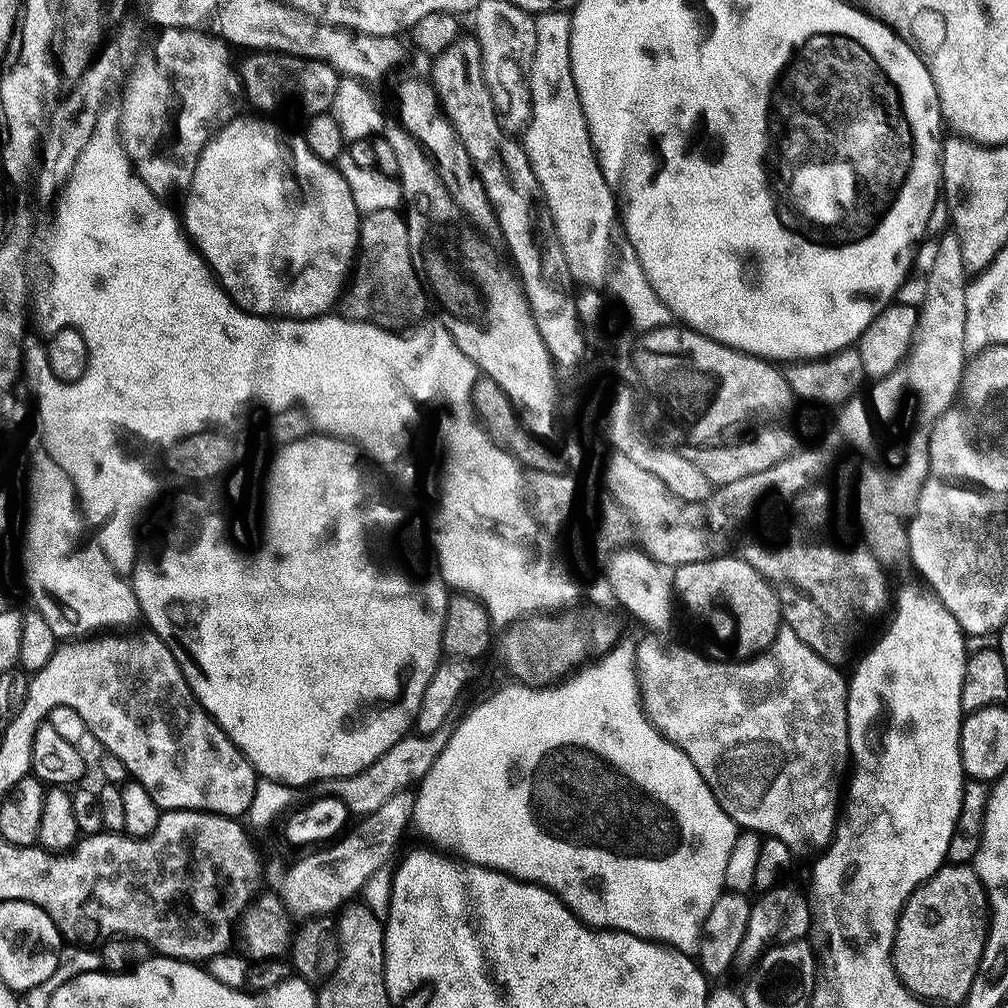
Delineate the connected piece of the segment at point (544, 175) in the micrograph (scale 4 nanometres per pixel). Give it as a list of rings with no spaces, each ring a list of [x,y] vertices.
[[[568,12],[539,13],[536,16],[536,29],[538,50],[532,67],[532,120],[528,123],[527,132],[523,133],[522,143],[530,158],[530,166],[540,183],[547,215],[548,212],[552,215],[550,223],[560,239],[560,246],[566,256],[572,279],[581,289],[602,292],[615,303],[617,300],[633,324],[640,328],[641,333],[667,328],[674,320],[672,311],[668,309],[666,302],[662,302],[662,298],[658,298],[658,294],[654,294],[654,286],[650,286],[646,270],[642,270],[642,262],[638,262],[634,246],[621,231],[618,197],[606,182],[592,145],[582,98],[574,82],[571,15]]]

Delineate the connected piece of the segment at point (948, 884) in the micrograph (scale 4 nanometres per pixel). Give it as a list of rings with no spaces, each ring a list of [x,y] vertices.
[[[954,864],[941,868],[908,899],[904,913],[900,916],[896,941],[892,947],[892,961],[898,978],[915,996],[933,1005],[963,1005],[974,986],[974,978],[978,978],[991,926],[992,909],[988,903],[988,892],[984,889],[975,867]]]

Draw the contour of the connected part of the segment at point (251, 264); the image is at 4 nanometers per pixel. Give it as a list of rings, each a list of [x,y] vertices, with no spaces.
[[[239,118],[233,119],[231,122],[224,125],[219,132],[213,136],[212,140],[207,146],[204,147],[204,153],[202,158],[198,162],[198,170],[194,174],[194,182],[191,188],[186,193],[186,199],[183,201],[184,212],[182,208],[182,223],[192,241],[196,246],[196,250],[201,252],[204,256],[204,261],[208,263],[208,267],[212,269],[212,272],[219,280],[220,285],[228,292],[228,295],[232,297],[232,300],[239,308],[244,308],[247,312],[252,312],[255,316],[271,316],[273,318],[287,318],[290,320],[315,320],[319,317],[329,315],[339,305],[345,291],[346,285],[349,283],[350,277],[354,271],[354,265],[356,263],[356,257],[360,250],[360,225],[362,223],[362,214],[358,210],[358,206],[354,206],[354,194],[350,194],[350,186],[346,186],[346,178],[340,173],[339,167],[327,164],[322,158],[318,158],[318,154],[314,154],[314,150],[310,150],[310,146],[306,146],[303,135],[296,134],[291,136],[288,132],[283,132],[276,124],[271,124],[271,119],[268,118],[256,118],[260,120],[239,120]]]

